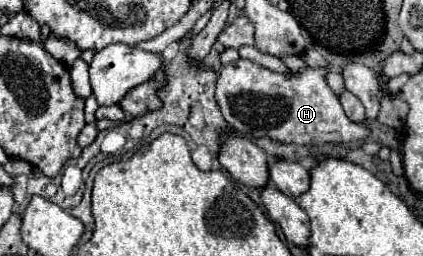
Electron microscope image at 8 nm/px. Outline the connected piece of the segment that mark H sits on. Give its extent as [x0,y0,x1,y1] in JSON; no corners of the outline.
[216,60,370,144]

